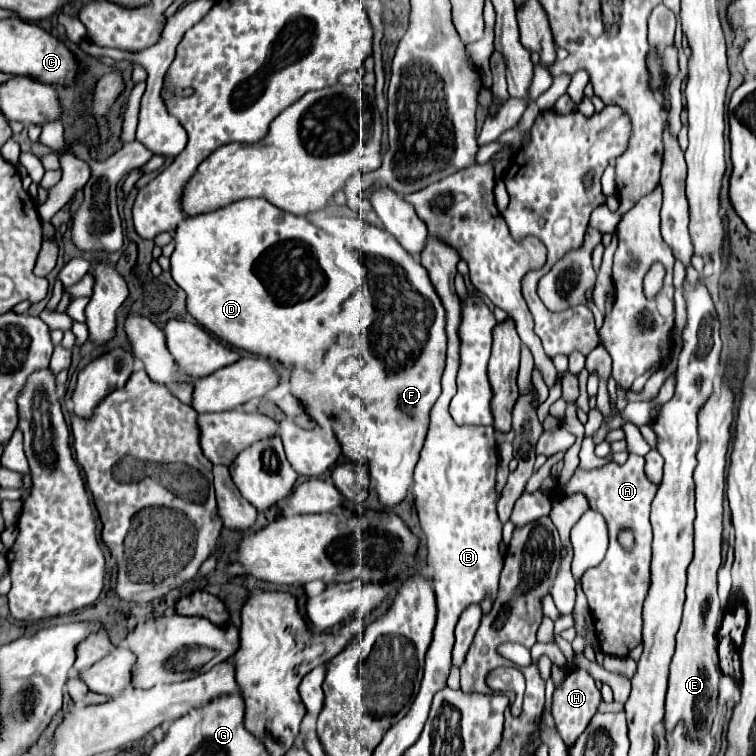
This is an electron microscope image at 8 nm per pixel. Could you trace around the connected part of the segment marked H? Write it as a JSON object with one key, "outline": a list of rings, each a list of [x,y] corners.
{"outline":[[[572,669],[566,673],[552,695],[552,715],[568,747],[572,747],[576,737],[586,729],[600,703],[602,693],[588,671]]]}

